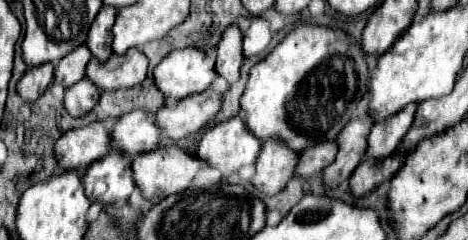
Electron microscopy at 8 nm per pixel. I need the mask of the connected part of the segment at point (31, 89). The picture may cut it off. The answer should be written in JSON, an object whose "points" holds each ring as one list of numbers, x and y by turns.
{"points":[[43,63,39,67,31,67,25,71,25,75,21,77,21,81,17,83,17,91,19,95,27,101,33,103,35,99,39,99,45,89,51,85,53,81,53,71,55,67,51,63]]}

